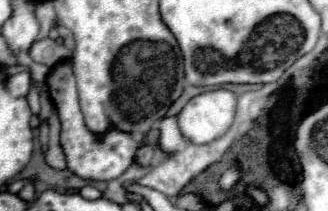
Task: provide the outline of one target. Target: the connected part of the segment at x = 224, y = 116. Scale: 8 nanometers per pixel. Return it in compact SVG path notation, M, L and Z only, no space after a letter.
M218 88L194 96L178 114L178 128L192 144L208 144L226 134L232 126L236 94Z

